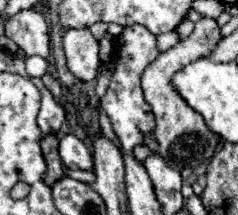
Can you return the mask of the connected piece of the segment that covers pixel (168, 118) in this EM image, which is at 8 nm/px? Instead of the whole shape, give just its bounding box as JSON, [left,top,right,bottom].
[142,18,222,172]

